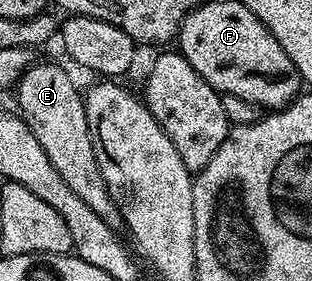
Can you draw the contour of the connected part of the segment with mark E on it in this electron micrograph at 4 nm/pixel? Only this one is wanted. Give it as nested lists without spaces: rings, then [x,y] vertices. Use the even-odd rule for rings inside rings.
[[[52,63],[31,64],[16,86],[17,110],[25,124],[44,147],[49,162],[64,179],[64,183],[87,203],[108,227],[123,230],[125,221],[108,191],[104,177],[96,161],[95,147],[88,127],[85,98],[71,77],[58,65]]]

